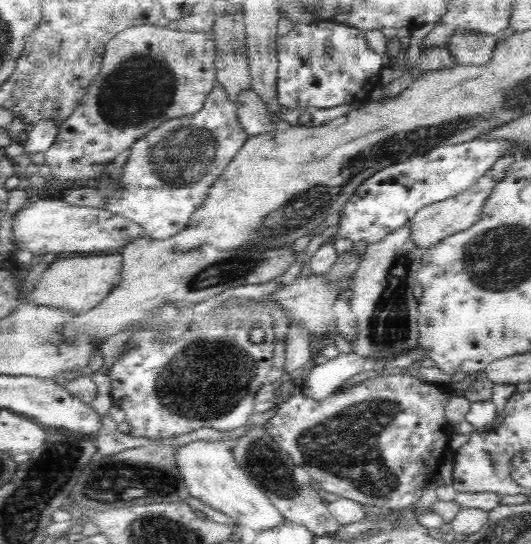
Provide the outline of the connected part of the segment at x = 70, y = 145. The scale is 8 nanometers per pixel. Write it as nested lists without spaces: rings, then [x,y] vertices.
[[[138,24],[113,36],[105,46],[104,67],[88,87],[80,106],[58,126],[54,144],[44,153],[51,176],[62,188],[69,179],[85,179],[95,184],[107,183],[111,177],[95,171],[93,164],[109,163],[124,152],[136,138],[152,132],[165,120],[198,112],[208,92],[217,83],[218,50],[216,37],[209,30],[171,30],[166,26]]]

